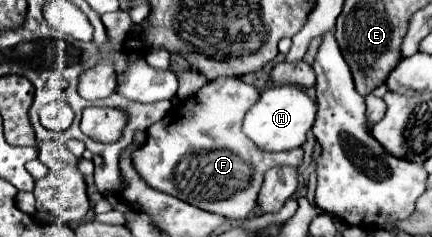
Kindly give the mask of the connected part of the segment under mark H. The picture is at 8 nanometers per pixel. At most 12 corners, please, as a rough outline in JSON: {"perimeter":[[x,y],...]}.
{"perimeter":[[273,86],[243,132],[265,152],[303,146],[317,102],[301,86]]}

